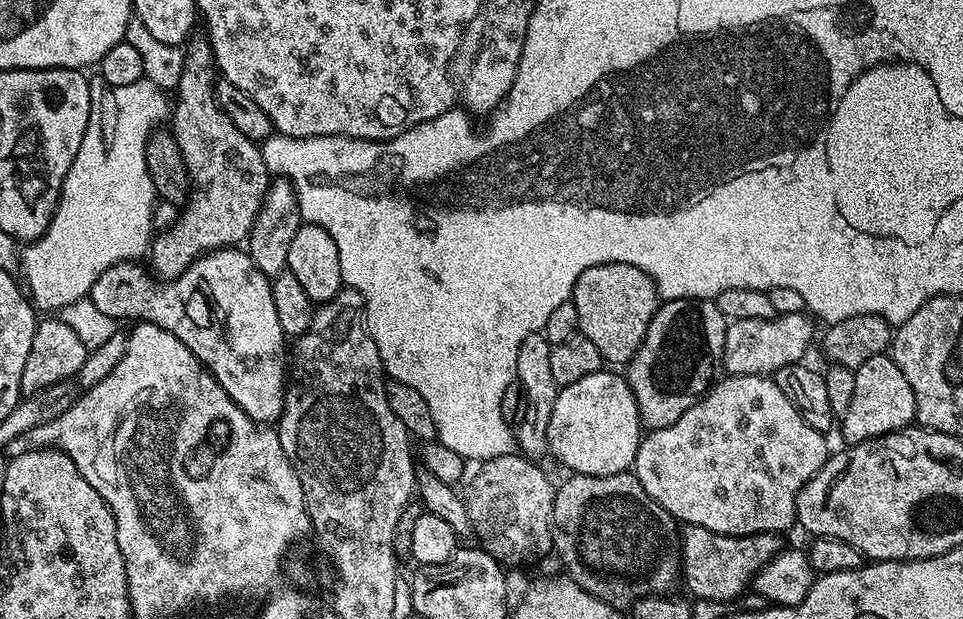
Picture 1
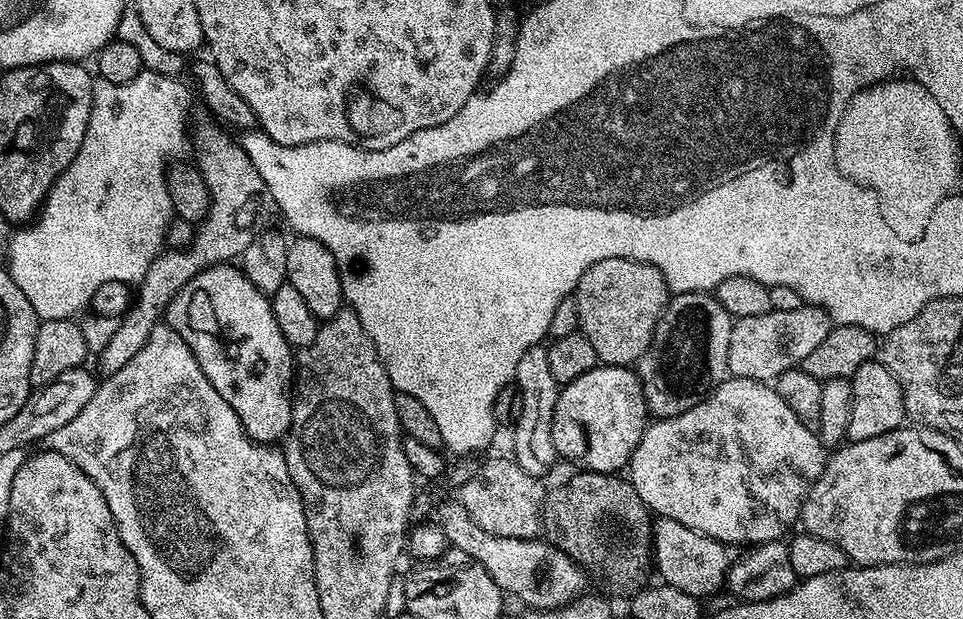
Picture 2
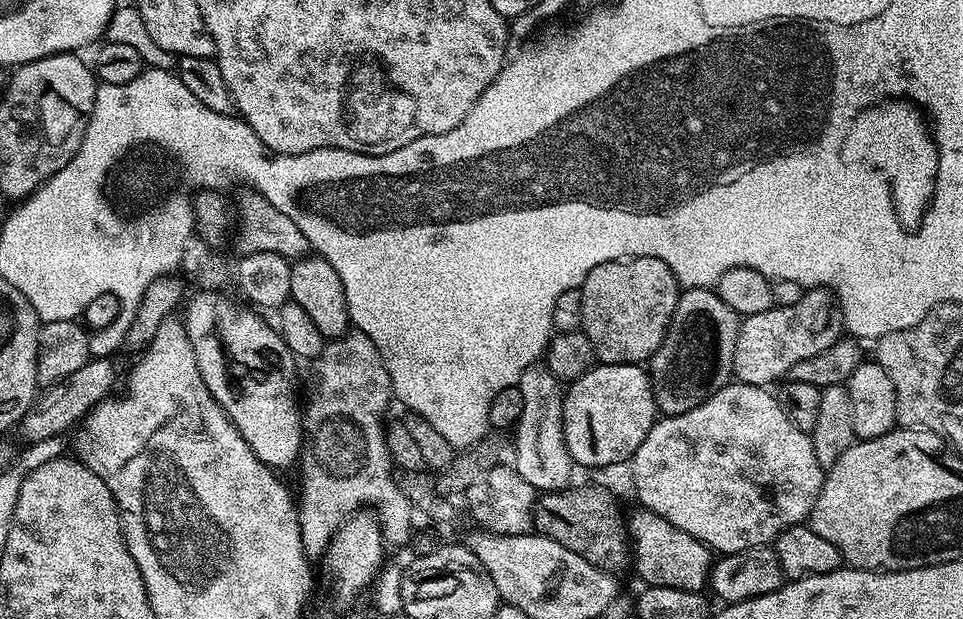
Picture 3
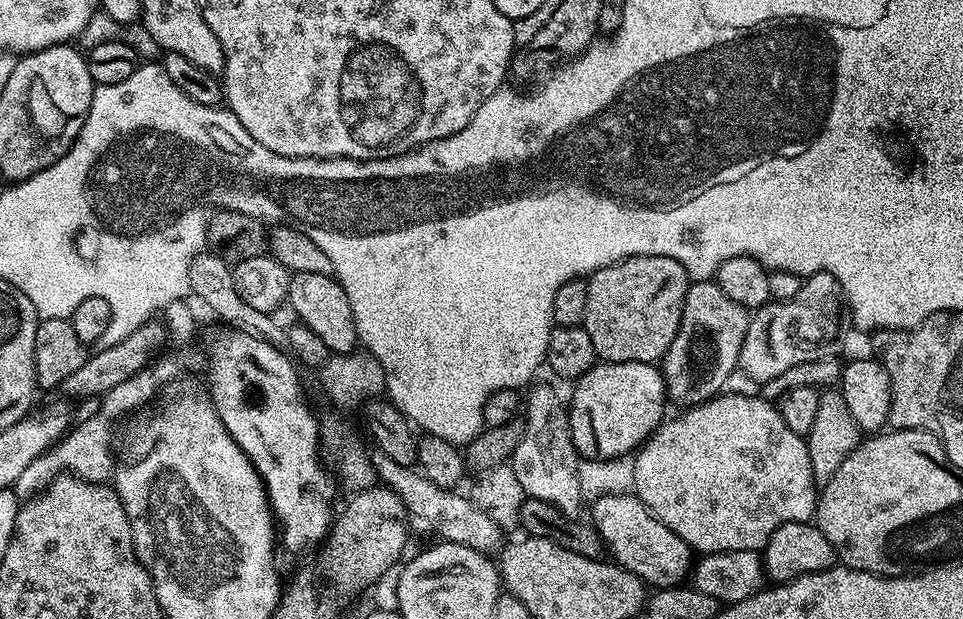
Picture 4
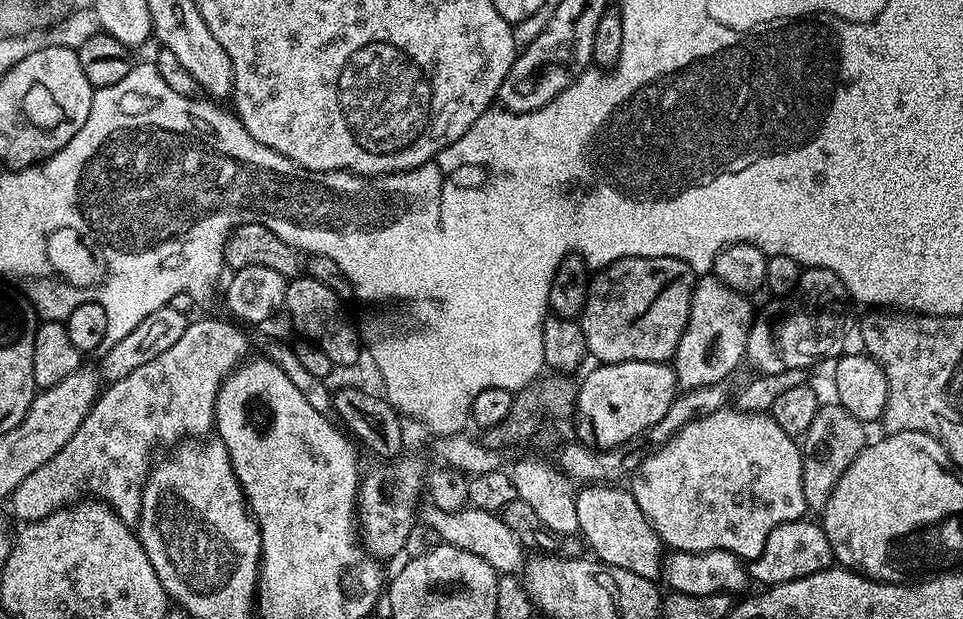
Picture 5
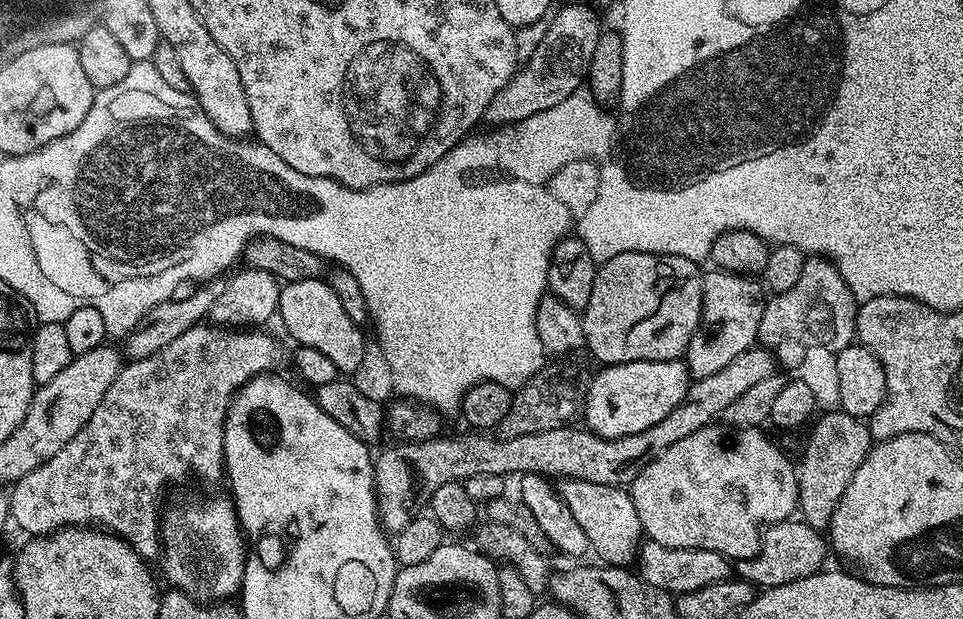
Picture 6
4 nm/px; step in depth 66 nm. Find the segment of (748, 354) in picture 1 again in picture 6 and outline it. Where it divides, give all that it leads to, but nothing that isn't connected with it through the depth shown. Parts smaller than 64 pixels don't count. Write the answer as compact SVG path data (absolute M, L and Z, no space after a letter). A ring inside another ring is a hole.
M809 255L802 266L802 275L798 277L798 283L790 290L773 295L771 299L764 306L762 322L758 326L758 340L763 347L775 355L781 365L798 365L803 355L806 354L806 350L811 347L822 346L837 353L853 343L856 334L858 301L850 290L850 286L846 286L835 264L823 255Z

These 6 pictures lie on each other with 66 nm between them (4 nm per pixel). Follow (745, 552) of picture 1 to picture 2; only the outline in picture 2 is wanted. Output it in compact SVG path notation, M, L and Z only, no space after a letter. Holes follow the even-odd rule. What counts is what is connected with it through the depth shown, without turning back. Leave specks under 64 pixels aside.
M659 517L650 528L650 547L654 557L654 568L660 571L659 579L665 584L674 586L678 590L686 590L686 594L697 598L712 596L719 588L725 587L728 572L732 568L734 559L733 549L727 544L718 542L701 532L695 532L692 528L684 528L682 522L674 522L674 518Z

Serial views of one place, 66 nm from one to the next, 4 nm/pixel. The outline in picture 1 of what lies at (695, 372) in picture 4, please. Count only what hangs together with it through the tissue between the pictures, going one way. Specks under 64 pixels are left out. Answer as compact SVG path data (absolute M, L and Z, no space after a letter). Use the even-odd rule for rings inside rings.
M715 299L666 300L657 307L642 346L626 365L626 379L645 429L670 427L702 399L721 371L729 323Z

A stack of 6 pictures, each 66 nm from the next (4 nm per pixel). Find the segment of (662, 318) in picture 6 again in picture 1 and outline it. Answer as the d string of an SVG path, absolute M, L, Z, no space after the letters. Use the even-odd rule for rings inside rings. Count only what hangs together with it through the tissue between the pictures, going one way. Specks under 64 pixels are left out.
M599 264L582 270L574 282L571 302L578 310L579 335L590 338L612 366L627 365L634 358L658 307L656 283L638 266L629 264Z

